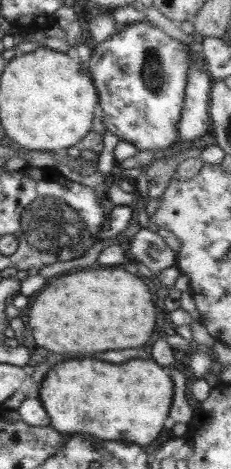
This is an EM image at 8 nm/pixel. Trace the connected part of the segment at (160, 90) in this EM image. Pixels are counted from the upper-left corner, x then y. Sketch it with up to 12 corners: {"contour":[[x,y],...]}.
{"contour":[[147,18],[84,66],[102,123],[141,150],[178,140],[189,47]]}

